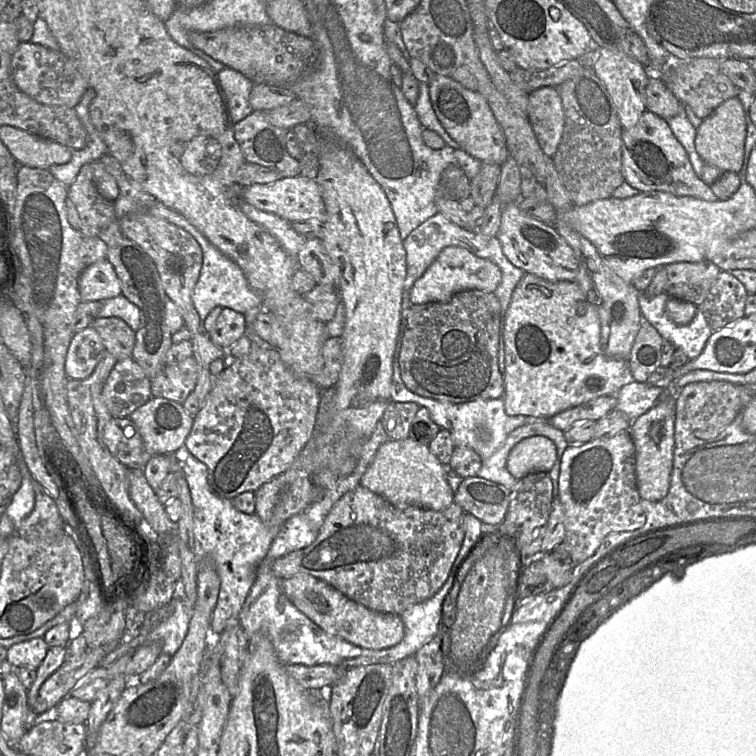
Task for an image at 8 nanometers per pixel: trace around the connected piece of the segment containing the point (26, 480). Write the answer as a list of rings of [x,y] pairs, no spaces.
[[[22,458],[16,461],[21,469],[22,484],[19,490],[13,495],[12,501],[5,511],[5,514],[12,520],[15,527],[33,511],[35,507],[35,491],[32,485],[32,475]]]

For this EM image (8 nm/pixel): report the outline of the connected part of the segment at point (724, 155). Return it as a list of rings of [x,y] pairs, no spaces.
[[[737,97],[723,102],[701,123],[697,130],[695,145],[705,163],[718,167],[722,172],[739,173],[744,162],[747,138],[747,121],[741,101]]]

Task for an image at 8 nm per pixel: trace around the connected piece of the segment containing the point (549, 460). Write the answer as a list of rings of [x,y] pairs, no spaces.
[[[532,436],[518,442],[510,451],[507,470],[517,480],[529,474],[548,473],[557,458],[556,445],[545,436]]]

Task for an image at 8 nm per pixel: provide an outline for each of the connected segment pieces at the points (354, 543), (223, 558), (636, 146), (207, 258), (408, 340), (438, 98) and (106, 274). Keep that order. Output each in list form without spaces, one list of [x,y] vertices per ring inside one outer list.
[[[362,485],[344,494],[331,508],[322,524],[314,542],[306,548],[295,550],[273,561],[271,570],[277,578],[286,579],[297,574],[308,574],[318,578],[336,588],[348,598],[354,600],[375,612],[402,614],[407,608],[420,603],[435,595],[446,582],[452,565],[458,556],[465,537],[465,514],[464,509],[453,502],[447,508],[435,511],[420,507],[398,508],[385,500],[380,495],[372,492]]]
[[[178,451],[181,470],[188,482],[193,505],[194,553],[198,563],[208,558],[220,579],[218,600],[211,616],[213,638],[221,634],[229,623],[237,623],[246,597],[256,579],[257,568],[266,557],[278,535],[278,528],[262,523],[256,514],[237,510],[232,499],[216,496],[208,484],[208,468],[199,459],[185,451]]]
[[[649,110],[641,115],[633,127],[622,128],[622,170],[625,182],[640,193],[666,192],[708,202],[718,200],[711,186],[696,175],[686,150],[668,122]]]
[[[120,194],[115,200],[114,208],[118,219],[129,213],[149,212],[158,218],[164,219],[184,229],[198,242],[203,253],[203,264],[200,276],[194,288],[192,300],[194,308],[199,314],[200,322],[202,322],[203,325],[210,311],[217,306],[230,308],[241,314],[246,313],[250,309],[262,306],[261,297],[249,286],[242,269],[232,259],[222,254],[214,245],[212,245],[209,240],[182,214],[166,207],[159,201],[148,209],[145,209],[122,194]]]
[[[477,289],[456,293],[450,301],[412,305],[401,338],[401,377],[413,393],[453,404],[495,399],[504,394],[498,351],[504,316],[493,292]]]
[[[435,75],[429,95],[438,120],[460,147],[481,163],[503,165],[509,156],[505,136],[488,102],[477,90],[464,88],[450,76]]]
[[[107,259],[96,261],[80,274],[78,290],[82,302],[100,302],[122,294],[120,280]]]

